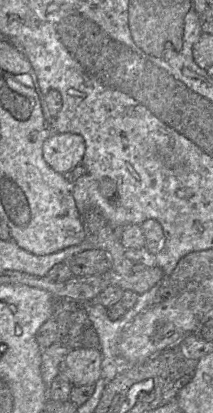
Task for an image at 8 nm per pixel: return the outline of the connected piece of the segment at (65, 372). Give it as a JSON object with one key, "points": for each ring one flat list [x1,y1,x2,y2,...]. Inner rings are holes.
{"points":[[70,349,60,363,59,375,74,387,94,385,101,374,102,354,100,349]]}

